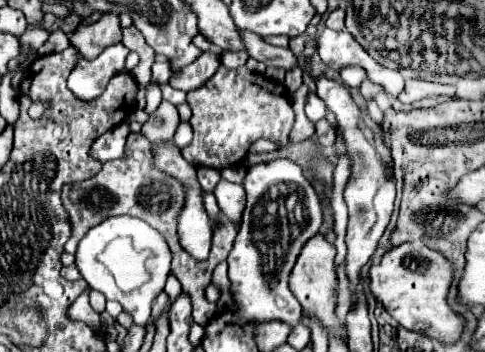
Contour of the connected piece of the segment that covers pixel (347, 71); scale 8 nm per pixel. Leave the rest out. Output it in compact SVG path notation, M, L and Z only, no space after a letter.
M344 67L340 71L340 75L348 87L360 87L360 83L366 79L364 69L360 69L360 67Z

